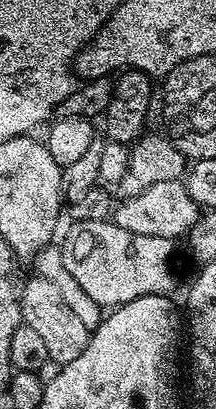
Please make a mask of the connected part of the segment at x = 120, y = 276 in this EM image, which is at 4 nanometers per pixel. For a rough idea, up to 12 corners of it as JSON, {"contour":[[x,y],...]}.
{"contour":[[72,222],[65,269],[114,309],[175,287],[176,240]]}

